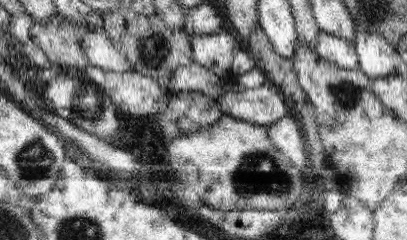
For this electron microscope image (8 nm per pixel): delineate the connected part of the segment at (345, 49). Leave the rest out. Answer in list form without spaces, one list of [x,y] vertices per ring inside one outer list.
[[[320,32],[316,52],[325,59],[341,69],[341,71],[352,71],[358,69],[358,55],[351,41],[335,37],[330,33]]]

